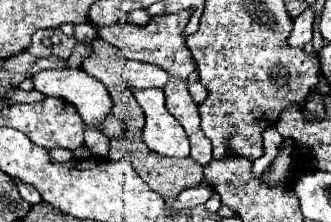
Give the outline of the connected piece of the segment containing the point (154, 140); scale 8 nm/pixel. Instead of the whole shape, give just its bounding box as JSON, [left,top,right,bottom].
[125,84,189,158]

